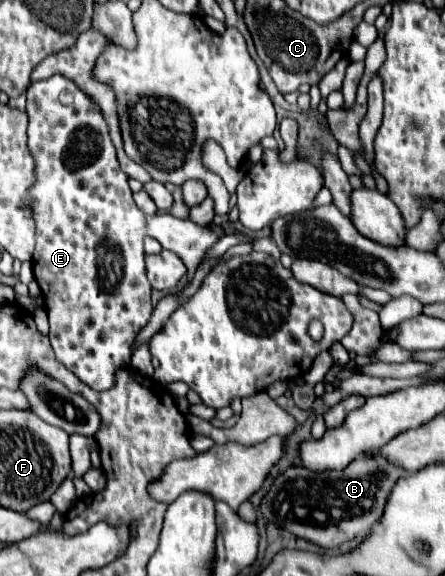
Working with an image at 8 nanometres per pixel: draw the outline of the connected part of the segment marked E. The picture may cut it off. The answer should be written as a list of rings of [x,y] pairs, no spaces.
[[[50,77],[46,81],[38,81],[34,85],[28,87],[28,101],[26,101],[26,113],[30,119],[28,125],[28,145],[30,151],[34,153],[36,159],[36,183],[30,189],[30,195],[34,197],[34,221],[36,221],[36,251],[34,251],[34,259],[32,259],[32,271],[34,277],[42,289],[42,297],[44,297],[44,309],[48,313],[48,321],[50,321],[50,343],[52,349],[58,357],[58,361],[72,371],[82,383],[86,383],[88,387],[92,387],[94,391],[108,391],[114,387],[114,379],[116,379],[116,371],[130,367],[130,357],[132,357],[132,347],[136,343],[138,333],[148,325],[150,317],[152,317],[152,301],[150,301],[150,283],[146,281],[146,271],[144,271],[144,237],[146,237],[146,217],[144,213],[134,205],[132,199],[132,191],[128,187],[128,177],[120,171],[118,161],[116,161],[116,151],[114,145],[110,141],[108,135],[108,127],[102,119],[102,113],[98,113],[98,109],[94,109],[94,105],[90,105],[90,101],[86,101],[86,93],[82,93],[72,81],[66,81],[64,77]]]

